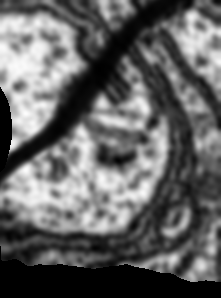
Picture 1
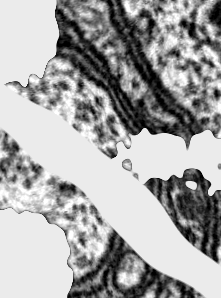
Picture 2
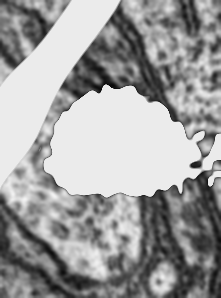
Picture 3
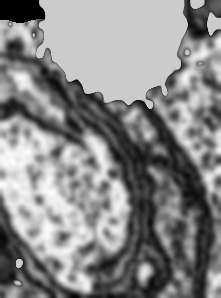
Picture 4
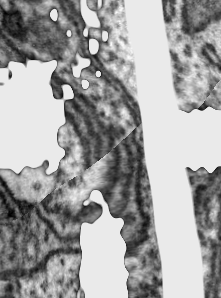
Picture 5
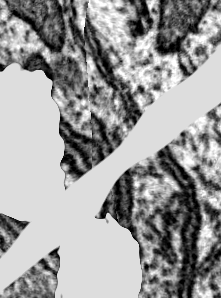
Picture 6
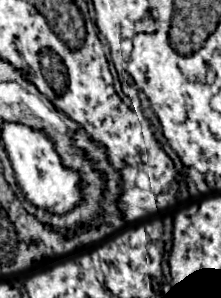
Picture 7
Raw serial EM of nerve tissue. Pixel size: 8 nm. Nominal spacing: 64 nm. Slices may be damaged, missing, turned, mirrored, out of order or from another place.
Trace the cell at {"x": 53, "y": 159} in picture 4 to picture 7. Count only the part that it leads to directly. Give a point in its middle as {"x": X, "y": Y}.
{"x": 39, "y": 170}

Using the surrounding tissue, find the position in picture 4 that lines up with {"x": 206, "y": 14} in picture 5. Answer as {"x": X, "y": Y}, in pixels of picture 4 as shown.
{"x": 203, "y": 35}

